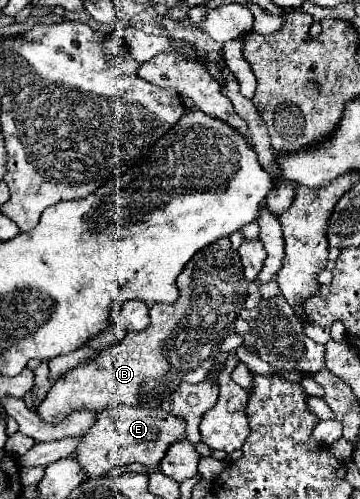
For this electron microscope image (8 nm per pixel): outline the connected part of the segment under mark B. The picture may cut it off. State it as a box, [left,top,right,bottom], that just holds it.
[43,239,247,425]

